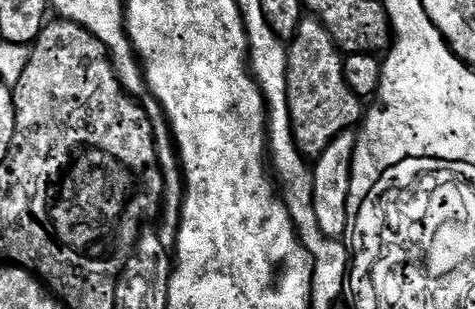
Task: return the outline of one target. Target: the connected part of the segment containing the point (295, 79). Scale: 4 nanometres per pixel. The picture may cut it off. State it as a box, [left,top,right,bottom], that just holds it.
[287,16,366,158]

